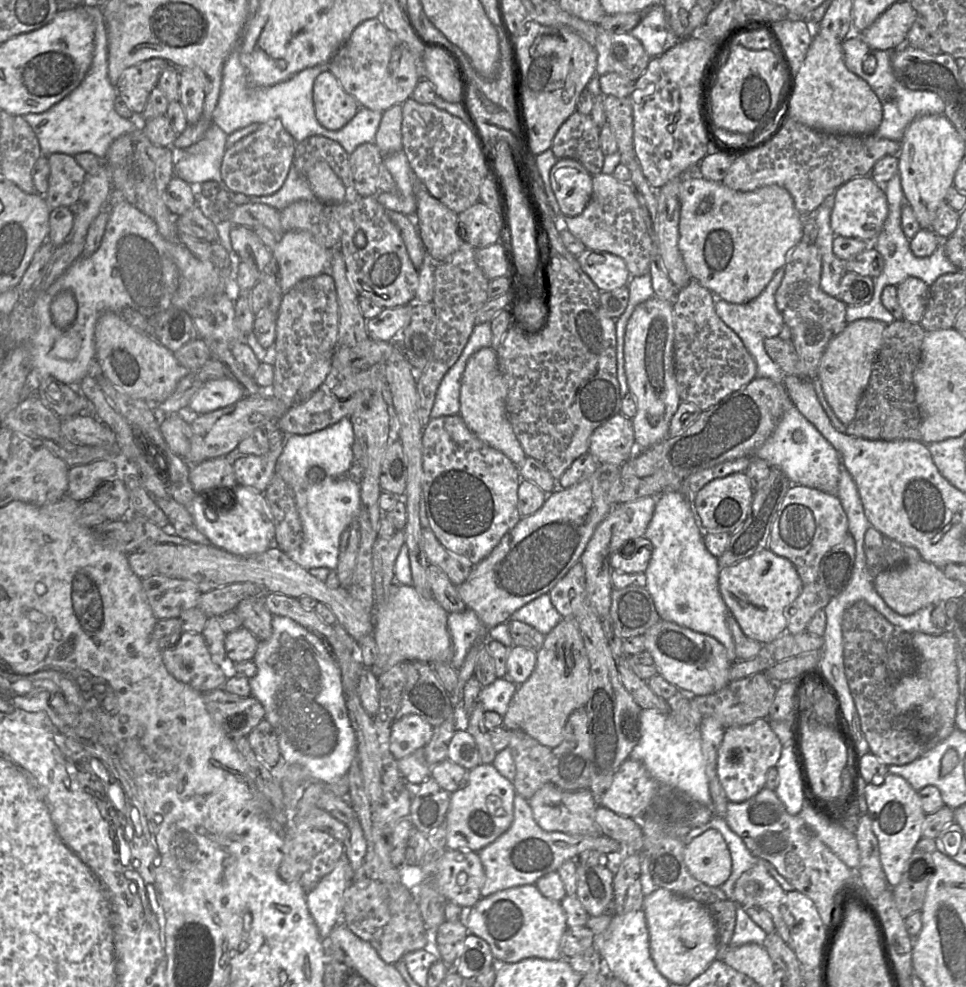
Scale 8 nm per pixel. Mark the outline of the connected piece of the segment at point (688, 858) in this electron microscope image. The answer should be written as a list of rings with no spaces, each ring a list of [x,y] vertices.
[[[708,829],[689,841],[683,857],[690,874],[706,885],[720,887],[731,874],[730,851],[716,829]]]

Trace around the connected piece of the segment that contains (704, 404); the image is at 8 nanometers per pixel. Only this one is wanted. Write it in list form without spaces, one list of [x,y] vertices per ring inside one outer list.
[[[691,279],[687,286],[677,291],[673,301],[674,369],[678,395],[683,402],[692,403],[702,411],[751,382],[757,371],[756,363],[741,339],[717,315],[716,298],[710,290]]]

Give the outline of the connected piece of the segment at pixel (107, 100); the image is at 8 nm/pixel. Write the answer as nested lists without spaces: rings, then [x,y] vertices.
[[[84,7],[94,21],[94,54],[81,83],[59,103],[43,113],[22,116],[33,129],[43,156],[63,153],[71,156],[89,152],[104,161],[110,145],[121,135],[141,127],[135,119],[119,116],[114,108],[117,93],[108,78],[106,22],[100,7]]]

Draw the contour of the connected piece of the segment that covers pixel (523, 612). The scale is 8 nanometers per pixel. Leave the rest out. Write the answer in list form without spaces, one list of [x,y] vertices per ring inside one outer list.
[[[543,594],[516,610],[510,620],[520,621],[547,635],[562,619],[549,594]]]

